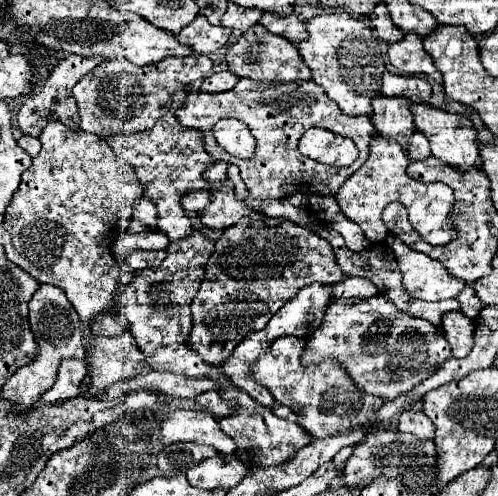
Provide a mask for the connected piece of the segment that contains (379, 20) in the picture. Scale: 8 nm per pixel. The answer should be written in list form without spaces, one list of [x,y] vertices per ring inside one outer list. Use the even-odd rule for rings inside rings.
[[[382,9],[382,13],[370,15],[370,23],[376,29],[378,37],[384,39],[386,43],[394,43],[394,41],[402,39],[402,35],[404,35],[404,31],[394,25],[394,21],[392,21],[392,17],[390,17],[390,13],[386,9]]]

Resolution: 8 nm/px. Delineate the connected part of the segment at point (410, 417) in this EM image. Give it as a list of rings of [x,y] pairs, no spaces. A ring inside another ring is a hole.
[[[420,409],[402,411],[398,421],[398,431],[408,431],[422,439],[434,439],[434,423]]]

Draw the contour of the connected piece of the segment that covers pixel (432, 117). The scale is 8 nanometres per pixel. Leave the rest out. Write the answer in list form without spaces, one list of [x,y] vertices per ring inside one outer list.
[[[412,103],[410,111],[414,115],[414,125],[416,131],[420,131],[422,135],[426,135],[426,139],[430,141],[430,149],[432,155],[438,157],[444,163],[452,163],[460,169],[476,169],[480,167],[480,153],[478,153],[478,143],[476,143],[476,131],[472,127],[462,127],[460,123],[460,115],[452,115],[446,113],[442,109],[430,107],[426,103]]]

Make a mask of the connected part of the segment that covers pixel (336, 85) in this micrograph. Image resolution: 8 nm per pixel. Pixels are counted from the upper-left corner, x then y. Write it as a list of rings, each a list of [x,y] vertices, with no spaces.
[[[350,13],[320,15],[308,21],[310,37],[298,45],[304,63],[312,71],[312,81],[318,83],[330,99],[338,103],[346,115],[372,115],[370,101],[380,93],[386,61],[380,51],[380,41],[360,19]]]

